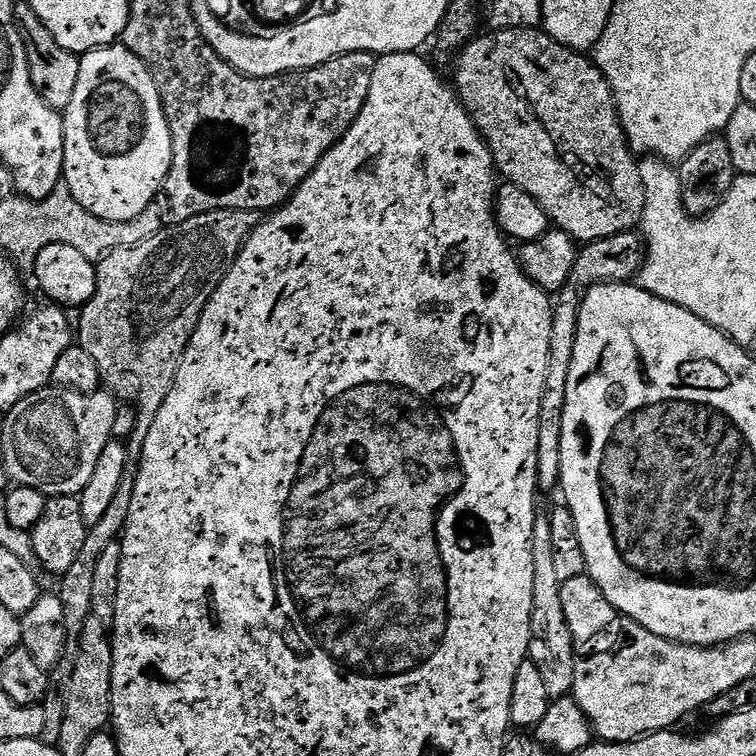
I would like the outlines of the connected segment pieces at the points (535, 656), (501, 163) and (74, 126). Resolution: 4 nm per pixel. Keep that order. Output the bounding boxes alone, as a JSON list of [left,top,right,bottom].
[[528,513,578,699],[456,28,646,242],[63,42,174,224]]

